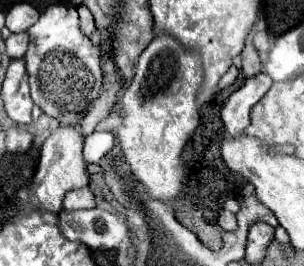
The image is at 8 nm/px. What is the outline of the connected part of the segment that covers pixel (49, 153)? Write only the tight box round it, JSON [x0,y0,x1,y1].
[16,127,88,213]

